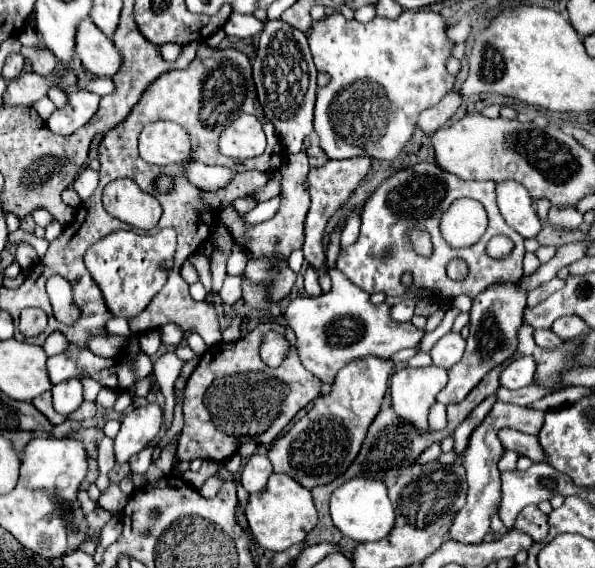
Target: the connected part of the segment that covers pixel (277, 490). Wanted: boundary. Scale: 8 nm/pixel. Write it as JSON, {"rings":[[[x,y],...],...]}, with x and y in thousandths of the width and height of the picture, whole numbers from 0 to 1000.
{"rings":[[[457,835],[450,856],[440,866],[420,870],[413,912],[434,961],[457,972],[474,972],[494,958],[504,958],[534,919],[521,863],[504,856],[497,845],[484,842],[484,835]]]}

